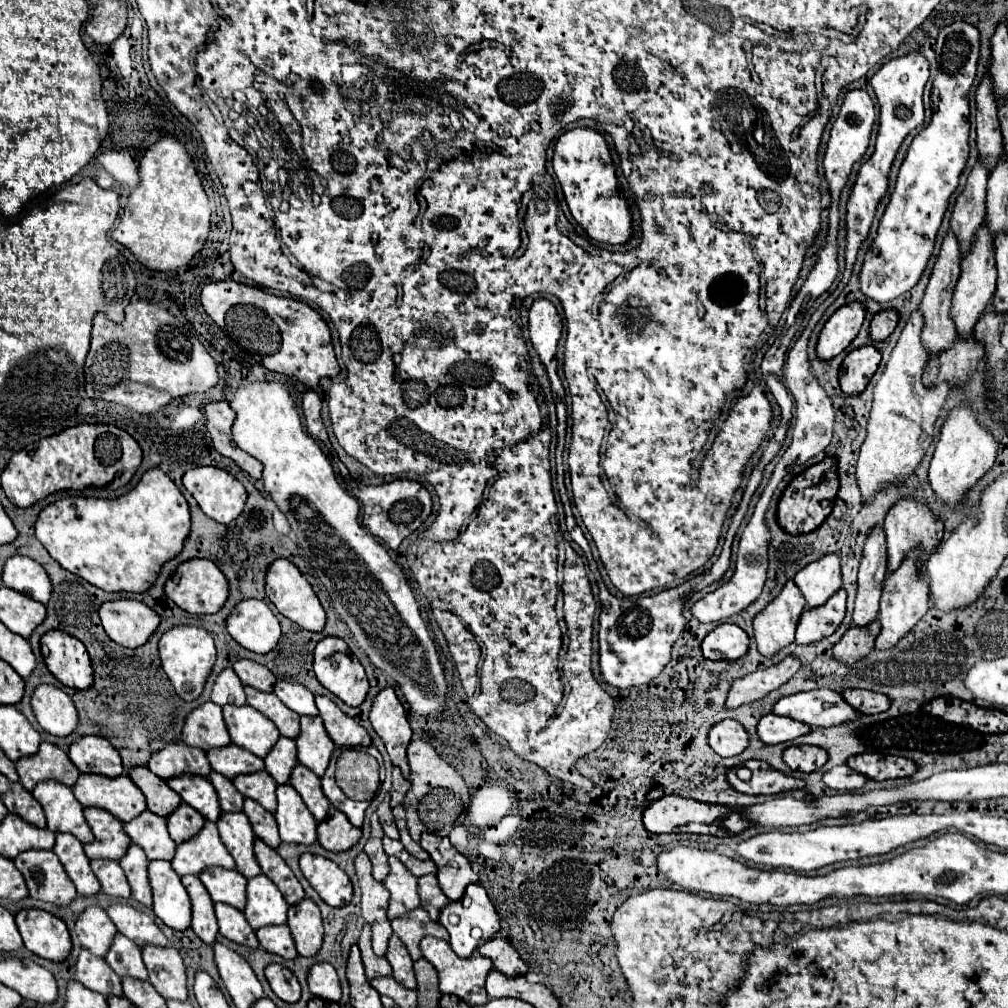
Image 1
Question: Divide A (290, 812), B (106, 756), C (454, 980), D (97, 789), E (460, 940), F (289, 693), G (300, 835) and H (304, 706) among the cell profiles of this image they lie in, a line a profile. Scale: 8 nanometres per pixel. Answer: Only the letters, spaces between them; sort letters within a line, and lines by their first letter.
A G
B
C
D
E
F H

